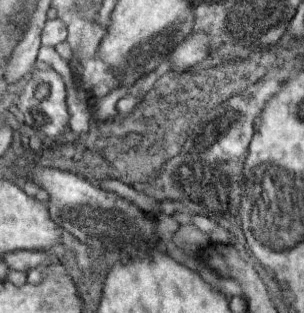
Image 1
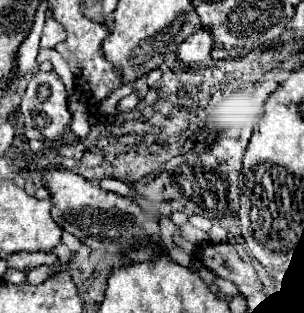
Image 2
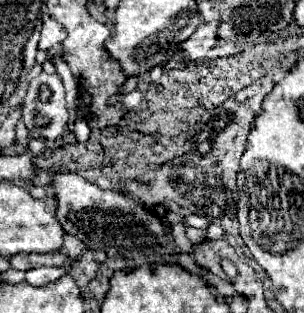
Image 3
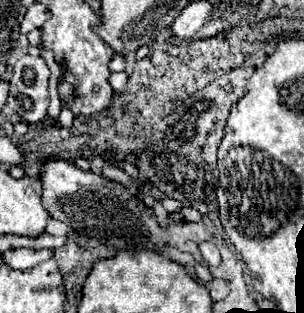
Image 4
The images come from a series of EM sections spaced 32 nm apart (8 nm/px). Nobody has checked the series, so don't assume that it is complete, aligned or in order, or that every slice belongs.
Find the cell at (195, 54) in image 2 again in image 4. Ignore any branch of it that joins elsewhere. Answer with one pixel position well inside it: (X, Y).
(195, 16)

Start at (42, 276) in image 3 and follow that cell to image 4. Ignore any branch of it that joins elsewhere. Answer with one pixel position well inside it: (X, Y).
(22, 260)

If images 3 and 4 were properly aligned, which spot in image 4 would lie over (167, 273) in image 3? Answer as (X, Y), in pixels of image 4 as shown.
(147, 256)

